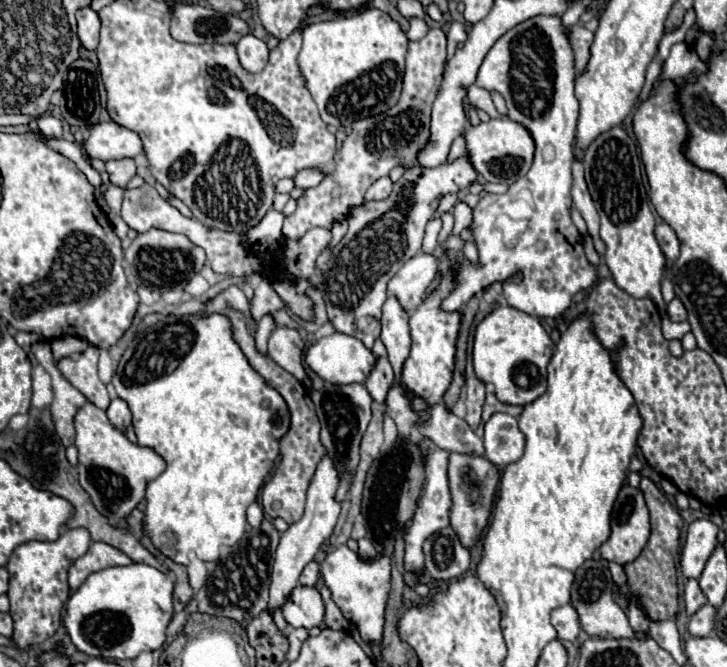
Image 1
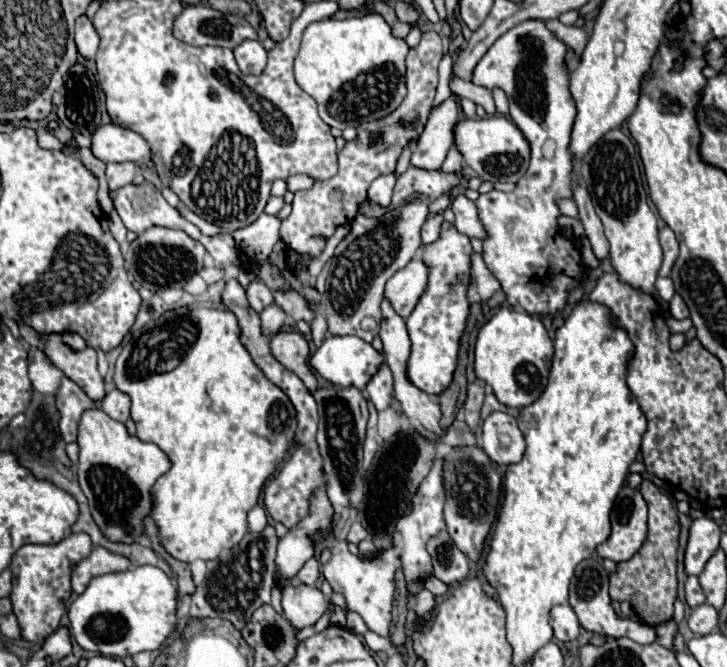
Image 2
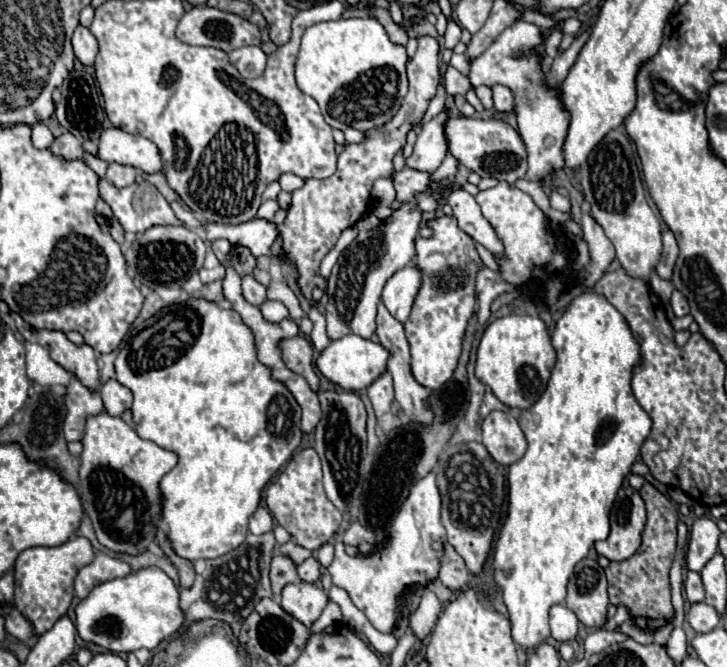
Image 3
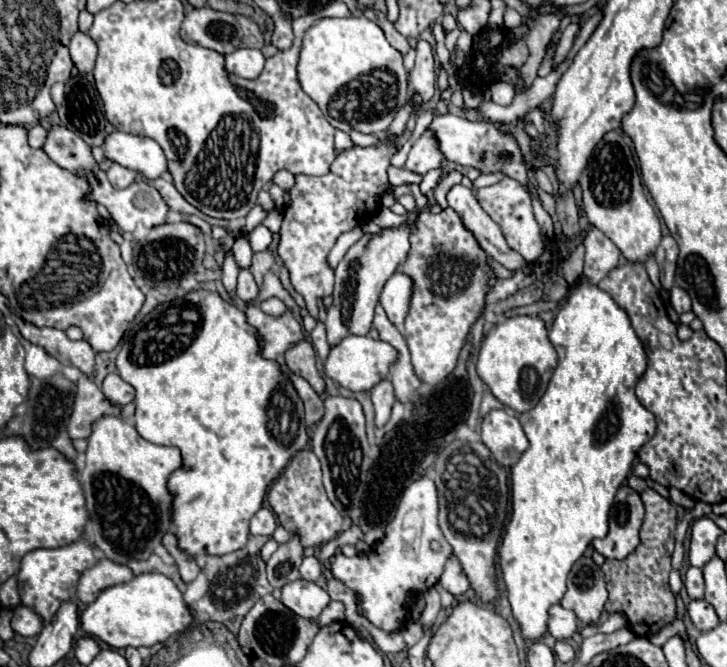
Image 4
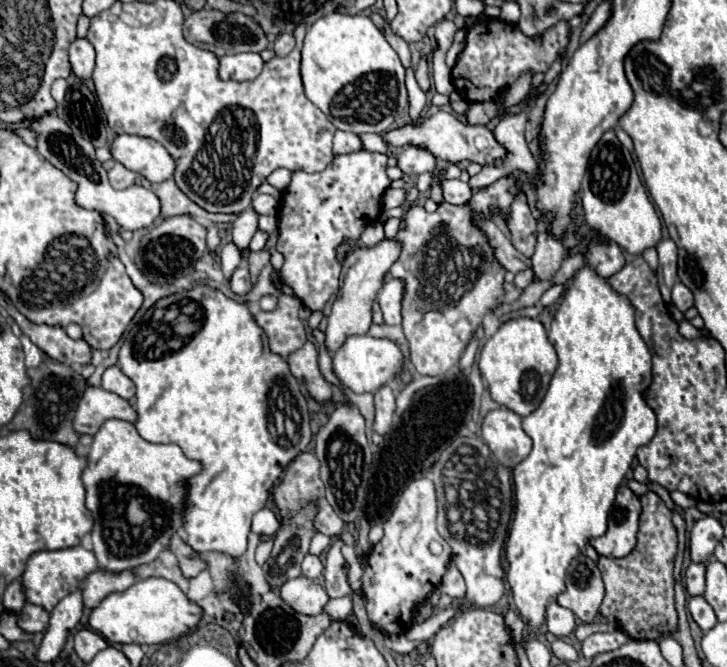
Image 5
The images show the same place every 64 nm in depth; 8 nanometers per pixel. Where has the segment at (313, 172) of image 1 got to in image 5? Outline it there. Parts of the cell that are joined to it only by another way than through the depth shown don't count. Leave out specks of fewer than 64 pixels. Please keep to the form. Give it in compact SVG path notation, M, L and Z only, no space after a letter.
M280 168L280 170L272 172L272 176L268 176L268 182L274 188L278 188L280 192L284 192L288 188L288 184L290 184L290 178L292 178L292 172L288 172L286 168Z

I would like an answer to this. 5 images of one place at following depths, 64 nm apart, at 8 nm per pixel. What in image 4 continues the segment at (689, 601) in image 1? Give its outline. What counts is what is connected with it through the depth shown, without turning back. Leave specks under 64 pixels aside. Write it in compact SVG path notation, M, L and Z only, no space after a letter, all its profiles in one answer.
M688 568L686 578L684 578L686 592L692 600L700 600L704 596L704 580L702 580L702 570L700 568Z

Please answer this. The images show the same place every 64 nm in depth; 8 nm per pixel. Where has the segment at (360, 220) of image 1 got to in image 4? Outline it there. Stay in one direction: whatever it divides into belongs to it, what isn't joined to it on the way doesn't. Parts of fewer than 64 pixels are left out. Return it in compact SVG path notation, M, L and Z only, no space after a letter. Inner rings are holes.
M390 166L390 170L388 170L388 182L392 186L412 186L412 184L420 184L422 176L414 174L414 172L406 170L406 168L394 168L394 166ZM402 222L400 226L384 228L378 234L364 234L354 246L350 246L346 256L340 260L340 264L334 270L332 306L328 308L328 318L326 318L326 332L330 346L338 344L342 338L350 334L366 336L370 332L374 320L374 308L378 304L386 280L408 258L410 234L412 234L412 226L408 222Z

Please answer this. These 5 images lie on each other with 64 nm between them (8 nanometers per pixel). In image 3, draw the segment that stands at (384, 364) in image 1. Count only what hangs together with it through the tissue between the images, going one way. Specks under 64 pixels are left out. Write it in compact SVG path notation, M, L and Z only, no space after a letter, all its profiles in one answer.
M388 372L378 376L368 386L368 398L376 410L376 416L382 416L384 412L390 410L390 406L394 402L394 388L392 388L392 376Z

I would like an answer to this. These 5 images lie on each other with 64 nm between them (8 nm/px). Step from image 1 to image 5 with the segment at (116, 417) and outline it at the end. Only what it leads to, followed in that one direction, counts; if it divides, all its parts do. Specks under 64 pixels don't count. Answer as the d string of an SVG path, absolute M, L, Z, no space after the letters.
M112 366L112 368L108 368L108 370L104 372L104 376L102 376L102 388L108 390L108 392L112 392L112 394L118 394L118 396L124 398L124 400L134 398L134 394L136 394L132 380L128 380L128 378L120 372L118 366Z

